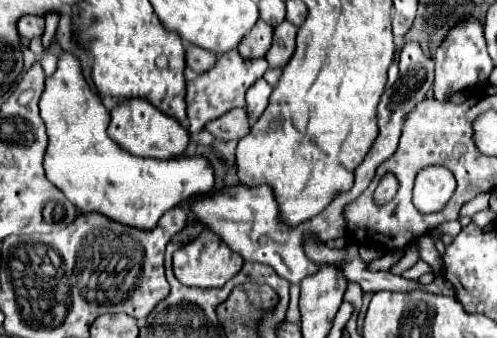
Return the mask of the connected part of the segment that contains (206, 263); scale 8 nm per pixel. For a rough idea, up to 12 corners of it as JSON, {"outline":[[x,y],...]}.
{"outline":[[211,231],[173,253],[187,287],[223,287],[239,269]]}

